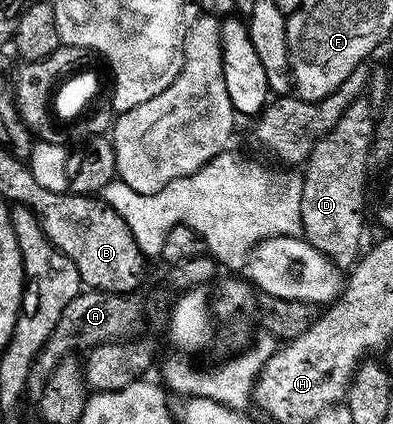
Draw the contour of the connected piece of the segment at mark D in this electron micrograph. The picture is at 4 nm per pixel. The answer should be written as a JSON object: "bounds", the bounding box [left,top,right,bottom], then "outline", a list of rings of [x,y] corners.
{"bounds":[300,99,376,270],"outline":[[[369,99],[352,102],[339,121],[312,146],[300,172],[303,178],[301,235],[339,270],[349,269],[359,259],[363,247],[362,223],[366,216],[362,211],[368,208],[368,198],[363,193],[375,123],[376,112],[370,107]]]}

